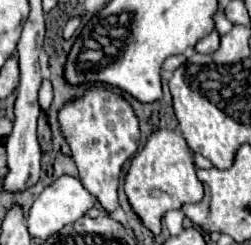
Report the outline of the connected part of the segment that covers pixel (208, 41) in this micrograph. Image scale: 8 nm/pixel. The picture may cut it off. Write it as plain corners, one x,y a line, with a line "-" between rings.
213,30
211,34
203,36
197,44
195,44
195,50
201,52
201,54
209,54
209,52
215,52
219,48
219,34

